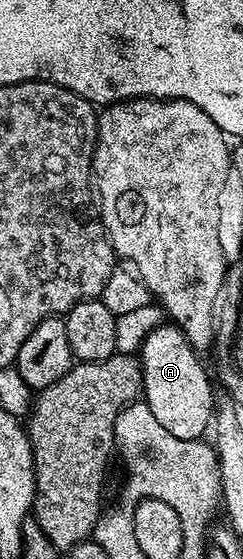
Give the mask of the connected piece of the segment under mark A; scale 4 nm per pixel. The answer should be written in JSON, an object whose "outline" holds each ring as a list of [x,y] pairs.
{"outline":[[[174,325],[166,326],[153,328],[143,339],[142,398],[153,417],[157,417],[157,425],[161,425],[161,429],[169,429],[169,433],[178,439],[203,439],[212,426],[217,402],[217,395],[211,392],[213,379],[209,371],[207,376],[207,371],[199,360],[202,358],[185,337],[183,330]]]}

